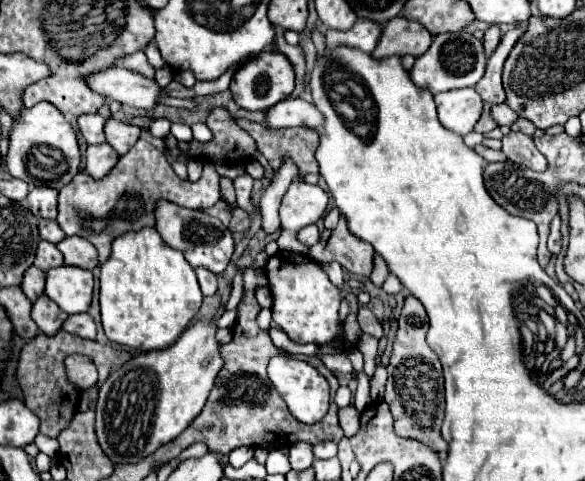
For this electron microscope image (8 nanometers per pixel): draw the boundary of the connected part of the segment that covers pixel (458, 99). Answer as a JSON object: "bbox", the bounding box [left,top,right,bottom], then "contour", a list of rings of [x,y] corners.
{"bbox":[435,88,483,136],"contour":[[[475,88],[441,92],[435,96],[435,102],[439,112],[439,122],[461,136],[473,130],[483,110],[483,100],[475,92]]]}

